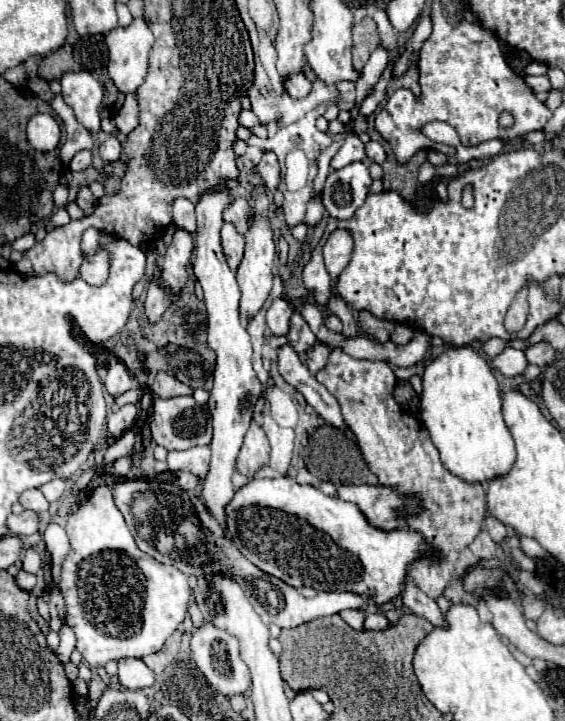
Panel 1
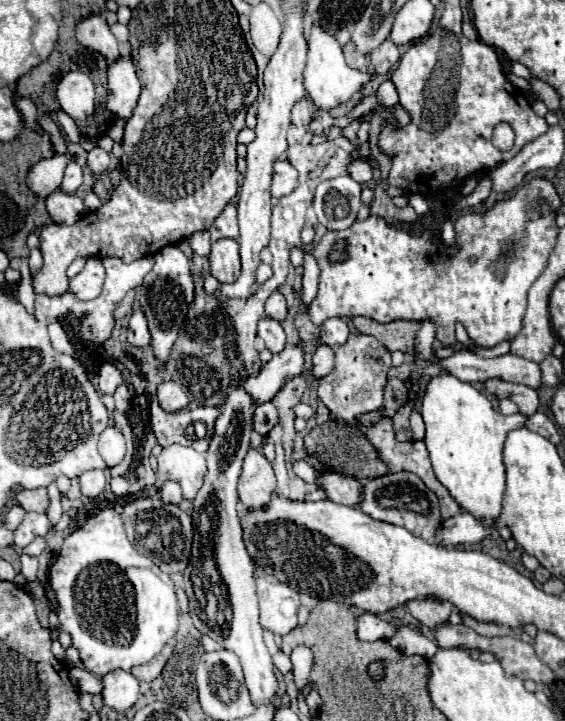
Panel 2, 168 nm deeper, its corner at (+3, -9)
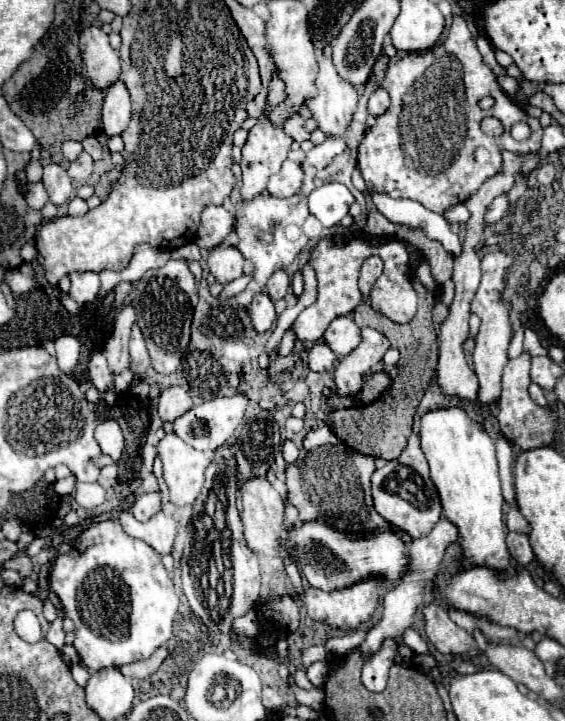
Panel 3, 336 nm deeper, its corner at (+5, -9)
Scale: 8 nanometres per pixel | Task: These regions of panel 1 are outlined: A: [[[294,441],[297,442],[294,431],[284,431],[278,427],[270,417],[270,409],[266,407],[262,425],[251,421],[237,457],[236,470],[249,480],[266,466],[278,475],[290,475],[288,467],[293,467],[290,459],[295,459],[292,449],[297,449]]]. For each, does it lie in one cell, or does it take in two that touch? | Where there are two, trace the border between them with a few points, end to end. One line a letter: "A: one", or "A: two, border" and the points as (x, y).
A: two, border (261, 425), (270, 446), (267, 465)

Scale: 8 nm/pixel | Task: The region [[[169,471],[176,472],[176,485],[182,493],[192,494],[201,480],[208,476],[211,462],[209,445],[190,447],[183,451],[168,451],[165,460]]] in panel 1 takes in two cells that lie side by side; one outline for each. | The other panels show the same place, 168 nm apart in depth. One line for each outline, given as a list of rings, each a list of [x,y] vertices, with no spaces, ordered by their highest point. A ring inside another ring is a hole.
[[[209,445],[190,447],[183,451],[168,451],[165,460],[169,471],[185,471],[204,480],[208,476],[211,462],[211,447]]]
[[[177,471],[176,473],[176,485],[181,489],[182,493],[187,492],[192,494],[195,487],[199,485],[201,481],[199,477],[192,475],[185,471]]]

